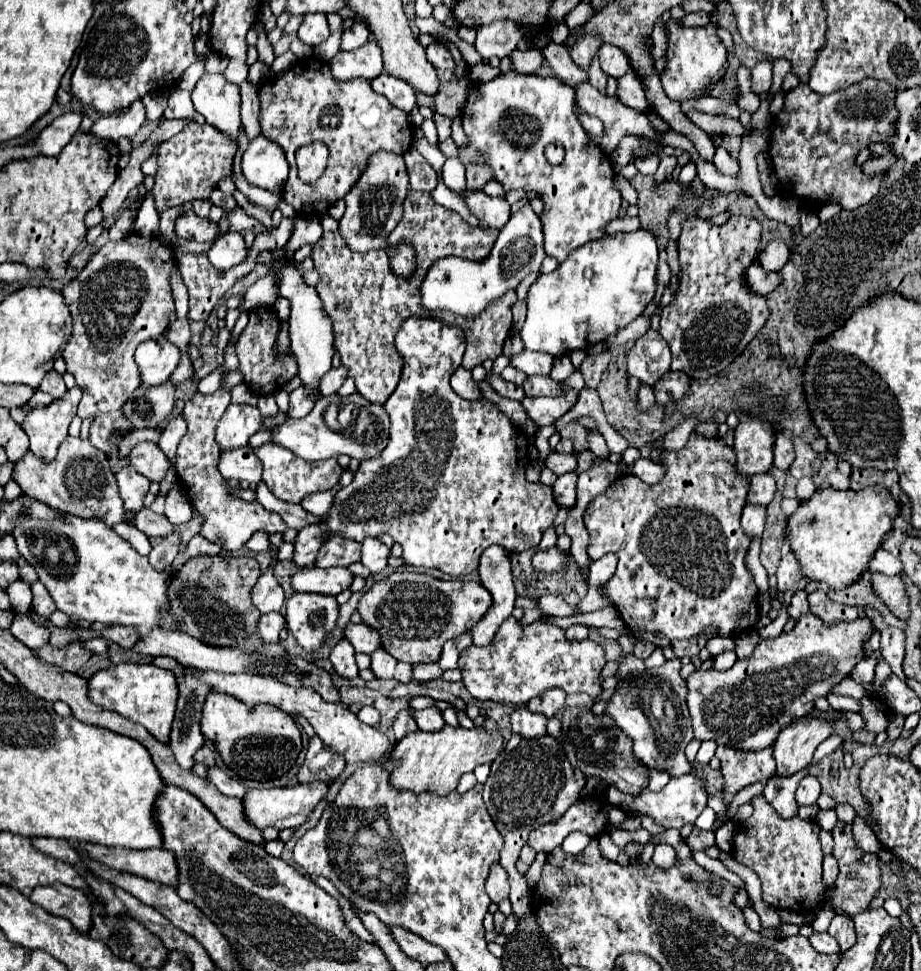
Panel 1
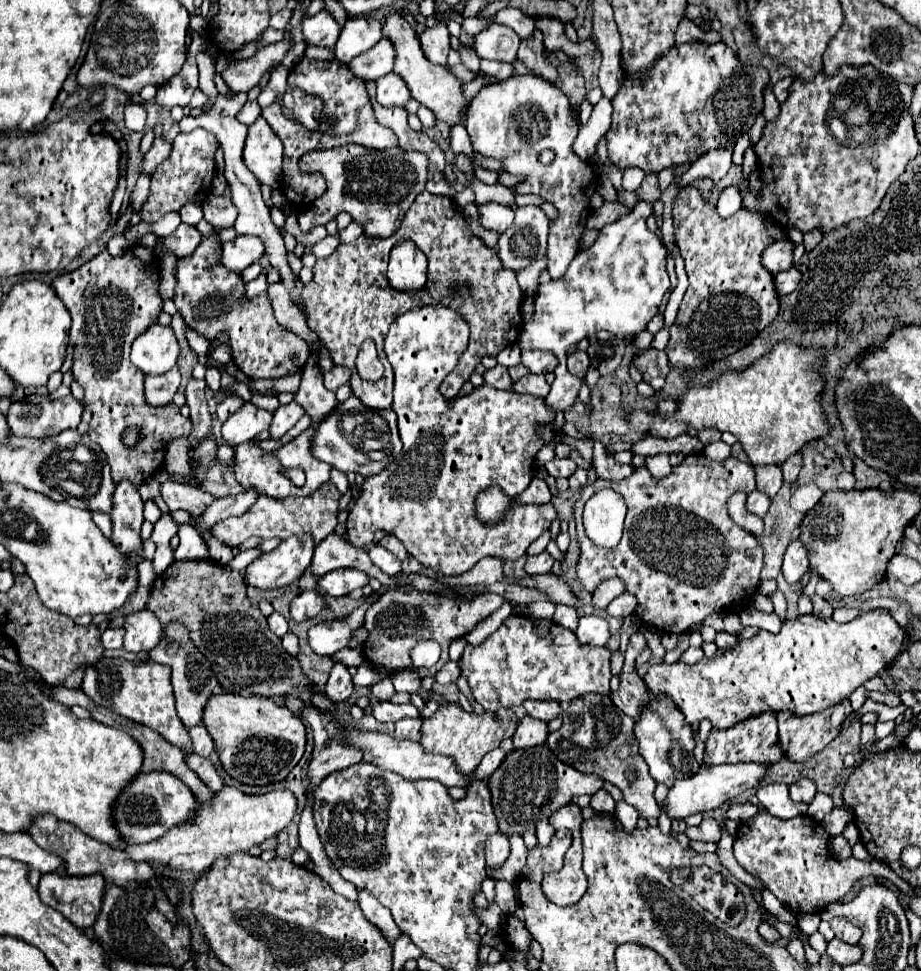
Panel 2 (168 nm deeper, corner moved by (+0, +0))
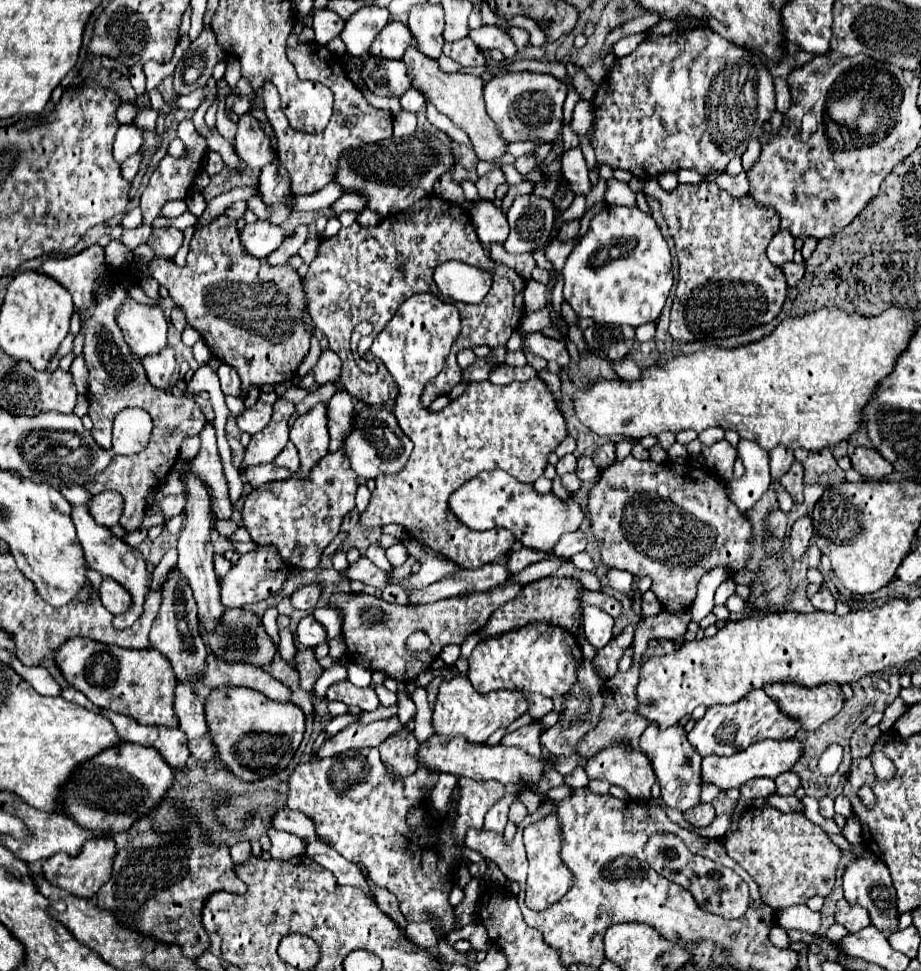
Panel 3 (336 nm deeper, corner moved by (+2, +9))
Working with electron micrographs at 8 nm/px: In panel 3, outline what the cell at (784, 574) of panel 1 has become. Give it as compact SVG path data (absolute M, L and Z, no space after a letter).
M801 517L793 523L791 535L789 535L789 551L795 561L799 561L805 555L811 535L813 535L813 525L809 517Z

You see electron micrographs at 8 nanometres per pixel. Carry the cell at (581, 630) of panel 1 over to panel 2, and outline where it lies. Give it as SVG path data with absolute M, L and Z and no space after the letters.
M581 616L575 634L579 642L589 644L589 646L605 646L611 636L607 620L599 616Z

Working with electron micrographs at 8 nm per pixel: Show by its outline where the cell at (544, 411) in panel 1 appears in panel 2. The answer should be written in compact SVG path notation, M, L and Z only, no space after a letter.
M639 202L637 208L629 214L625 214L623 218L619 218L613 224L607 224L599 230L599 236L595 240L593 246L589 246L587 250L579 252L575 256L575 262L571 262L567 274L563 276L563 280L559 282L549 282L539 286L537 296L535 296L535 314L531 322L525 322L523 332L519 334L519 346L527 348L527 346L535 346L537 350L549 350L559 358L559 366L555 368L555 380L551 384L551 392L547 394L545 402L551 410L571 410L577 394L579 394L579 386L582 380L575 378L567 370L567 348L575 346L579 340L593 336L601 330L607 330L611 334L637 334L643 332L647 322L659 312L659 306L663 302L665 292L669 290L669 276L667 276L667 250L661 244L659 236L655 232L649 232L645 218L653 214L653 208L645 202Z

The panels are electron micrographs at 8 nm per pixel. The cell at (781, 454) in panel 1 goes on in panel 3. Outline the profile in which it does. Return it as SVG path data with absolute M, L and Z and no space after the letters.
M793 461L791 469L787 471L787 475L779 479L779 483L787 489L787 493L793 497L795 503L803 501L803 467L799 461Z

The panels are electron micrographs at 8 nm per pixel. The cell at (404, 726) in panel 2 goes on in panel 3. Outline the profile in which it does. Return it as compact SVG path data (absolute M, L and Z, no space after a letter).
M401 727L401 733L393 733L393 737L387 737L379 745L379 751L385 765L389 765L399 777L405 777L419 767L419 763L415 761L417 747L419 743L415 735L407 727Z

